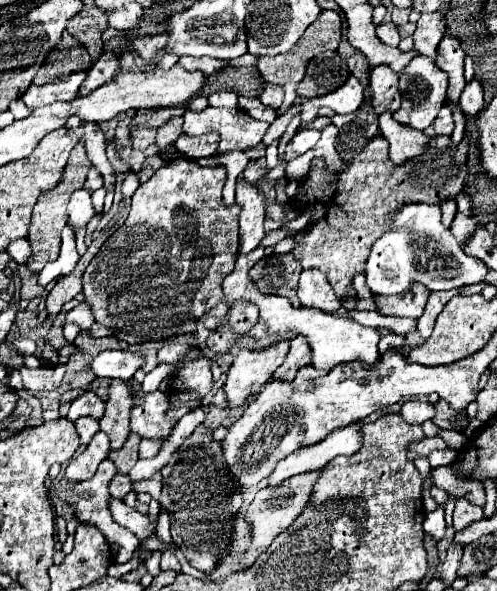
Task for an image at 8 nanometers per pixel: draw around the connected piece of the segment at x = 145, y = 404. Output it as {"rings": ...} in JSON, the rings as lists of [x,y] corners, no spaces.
{"rings":[[[134,379],[126,381],[126,385],[132,387],[136,401],[138,401],[138,405],[132,409],[130,431],[138,433],[140,437],[164,443],[168,439],[168,435],[172,435],[172,429],[178,423],[166,415],[166,411],[170,407],[168,397],[162,391],[144,393],[140,389],[140,383]]]}

